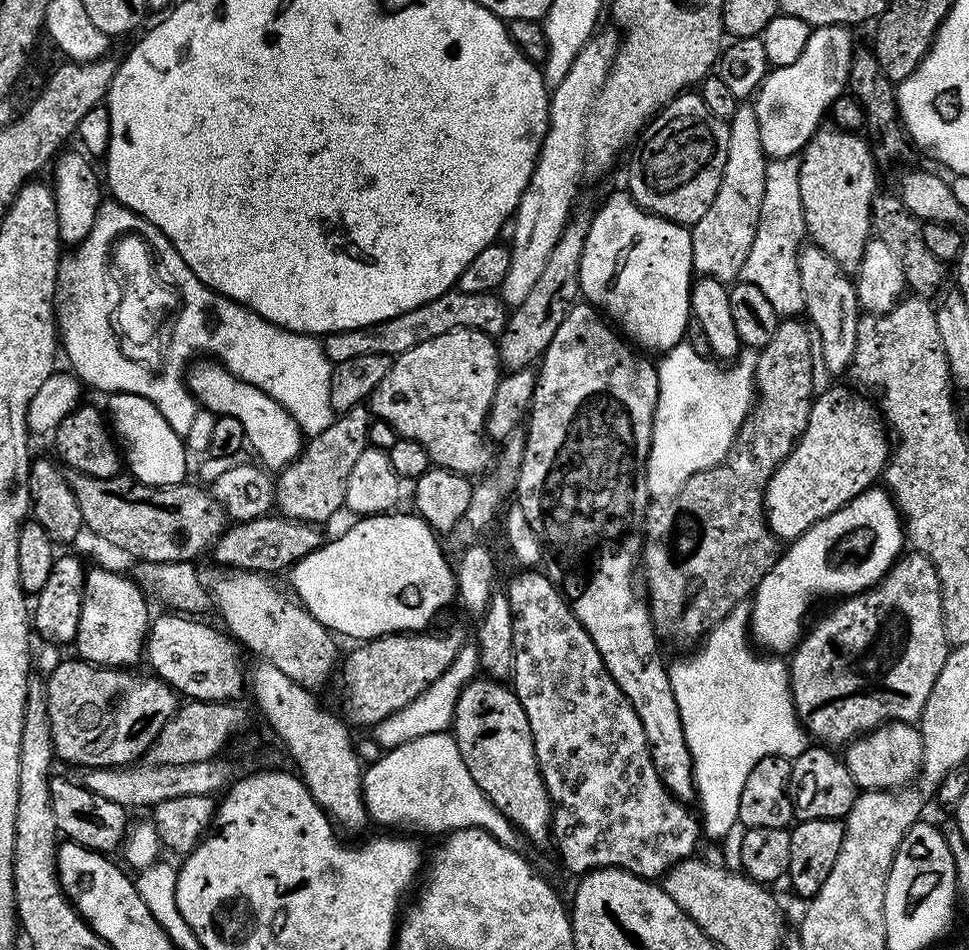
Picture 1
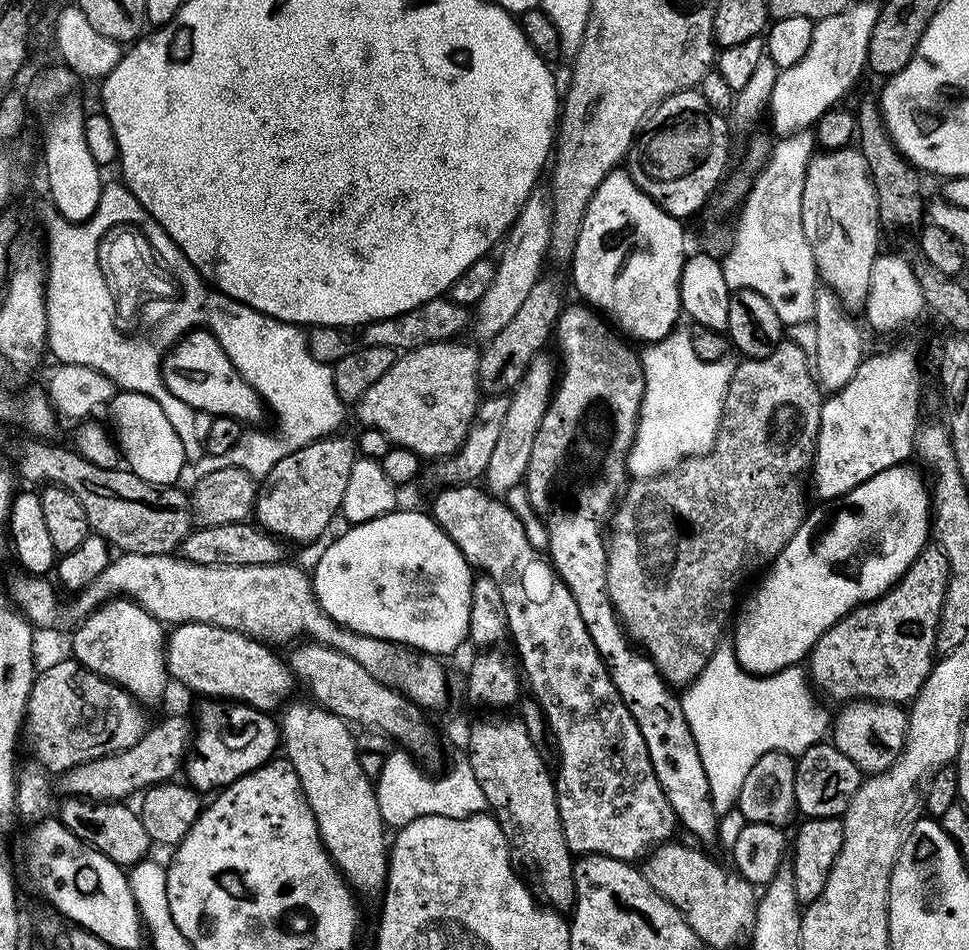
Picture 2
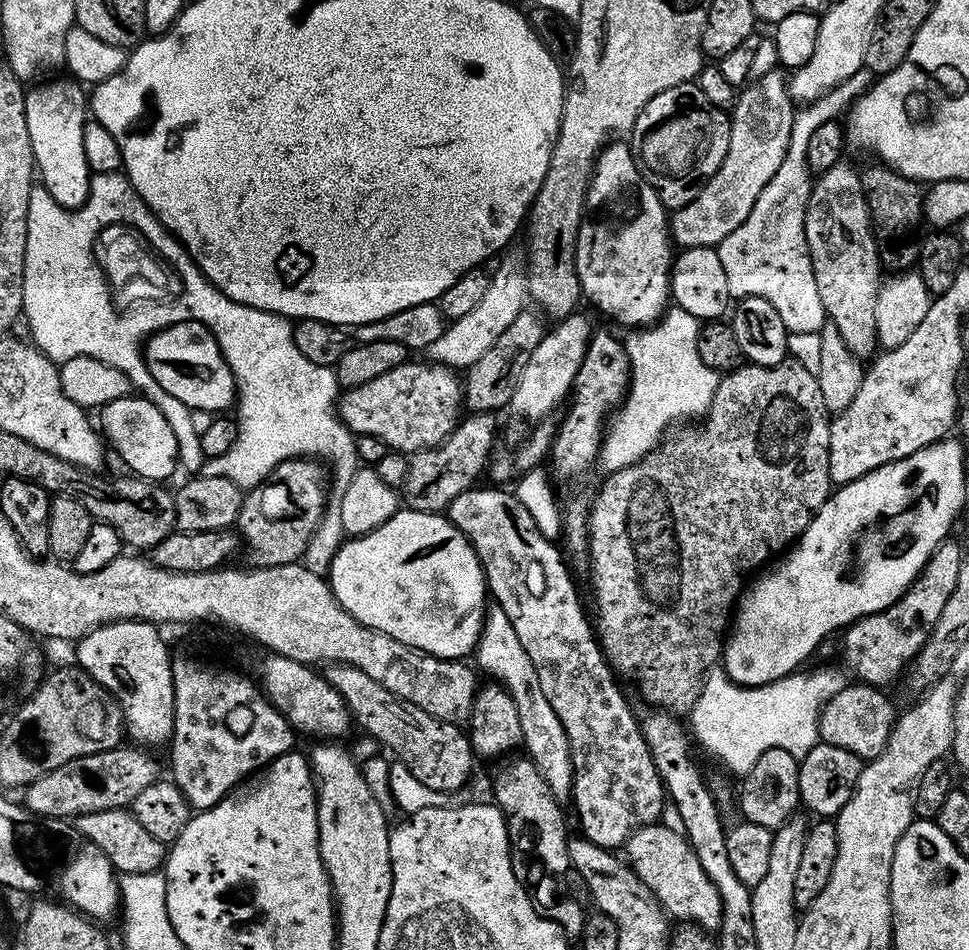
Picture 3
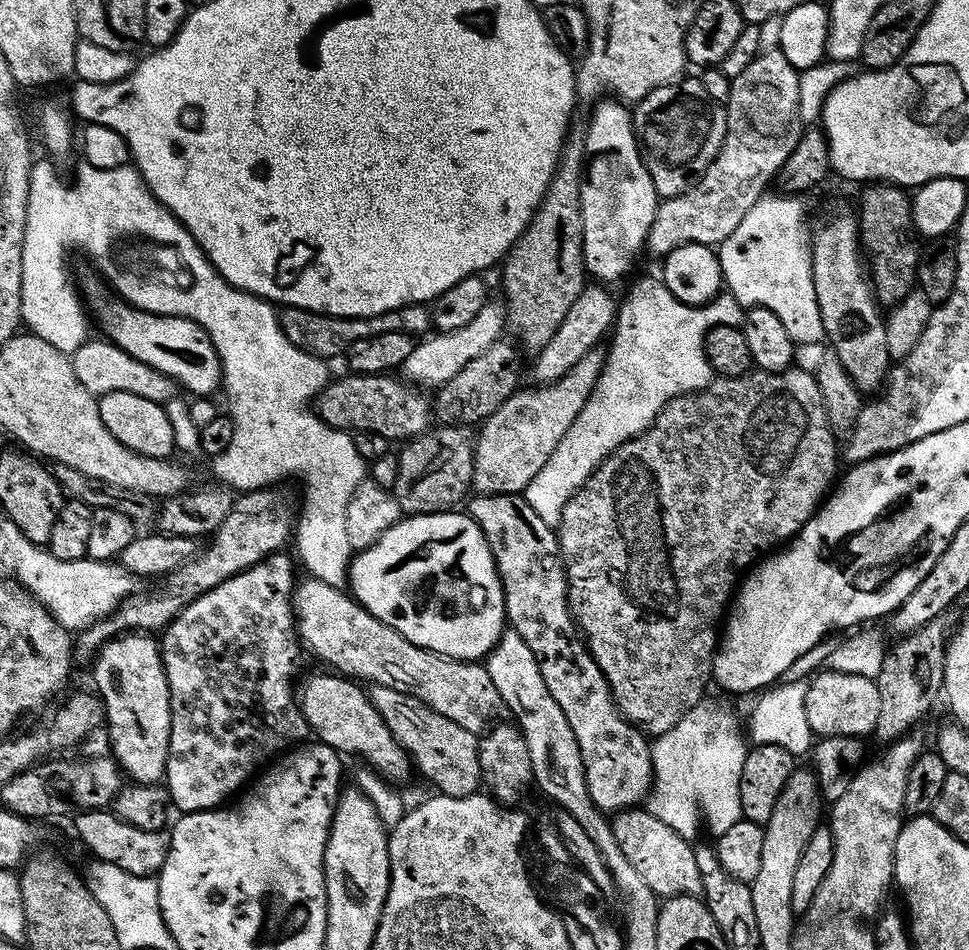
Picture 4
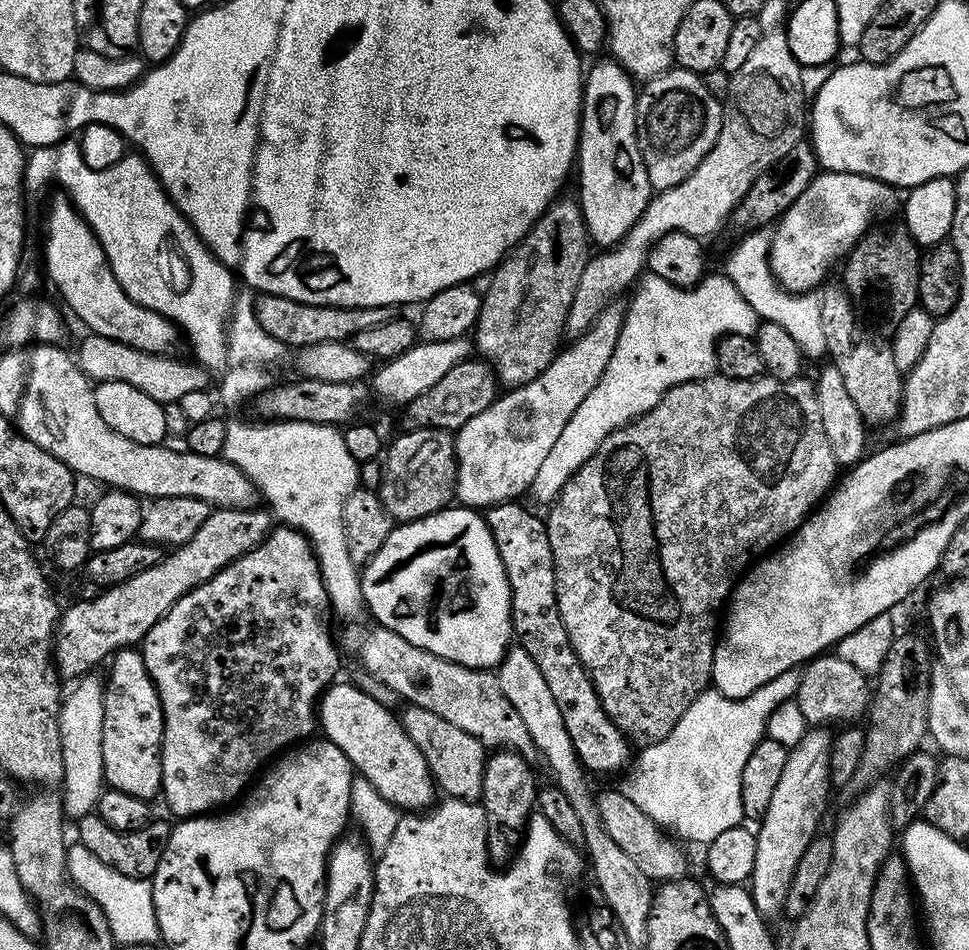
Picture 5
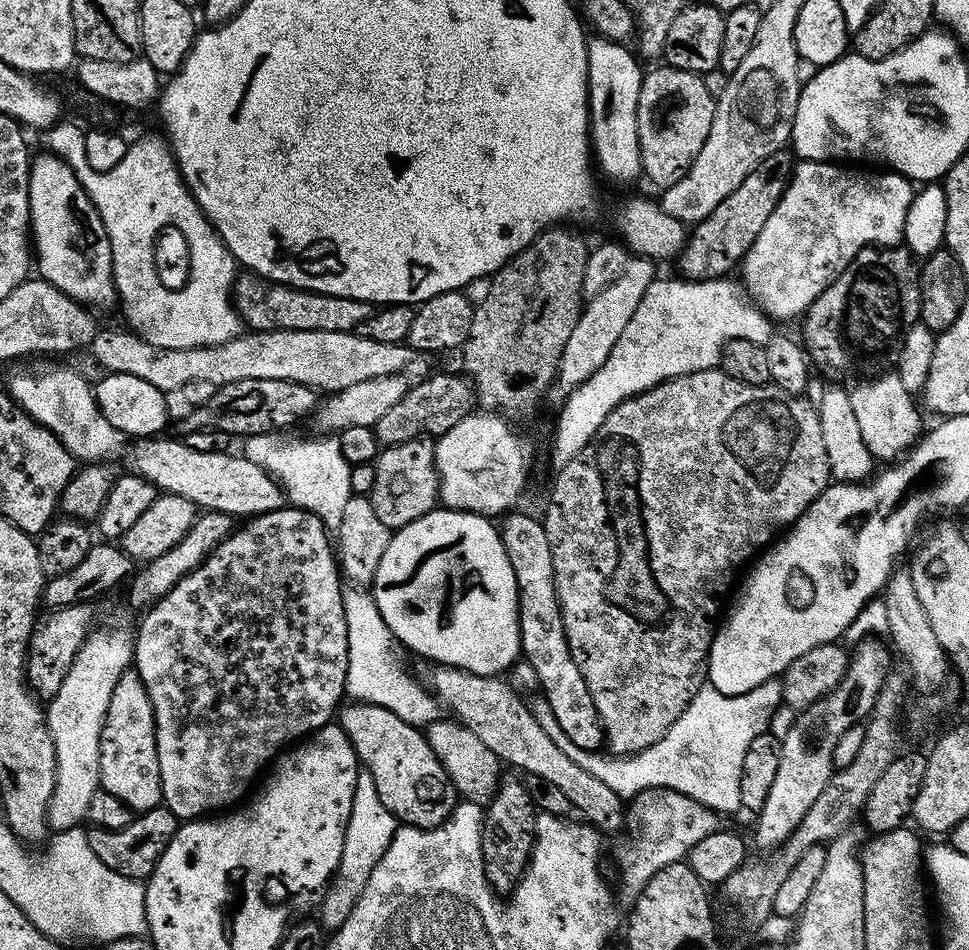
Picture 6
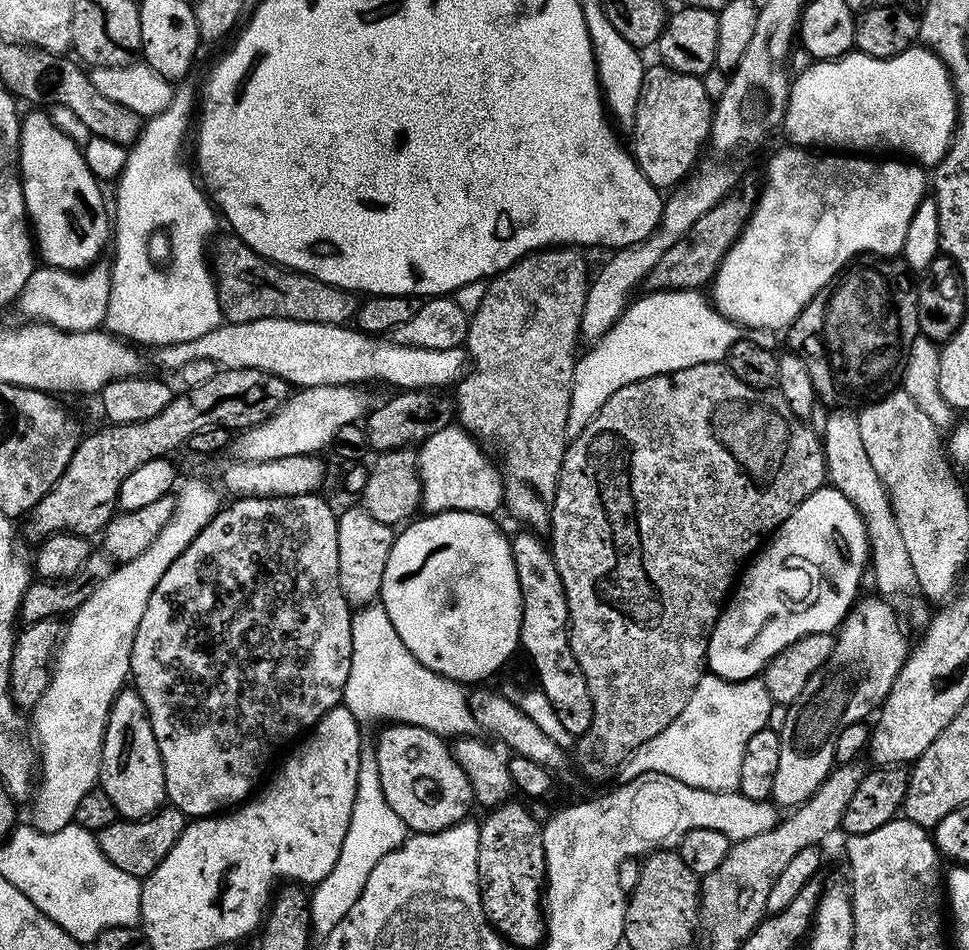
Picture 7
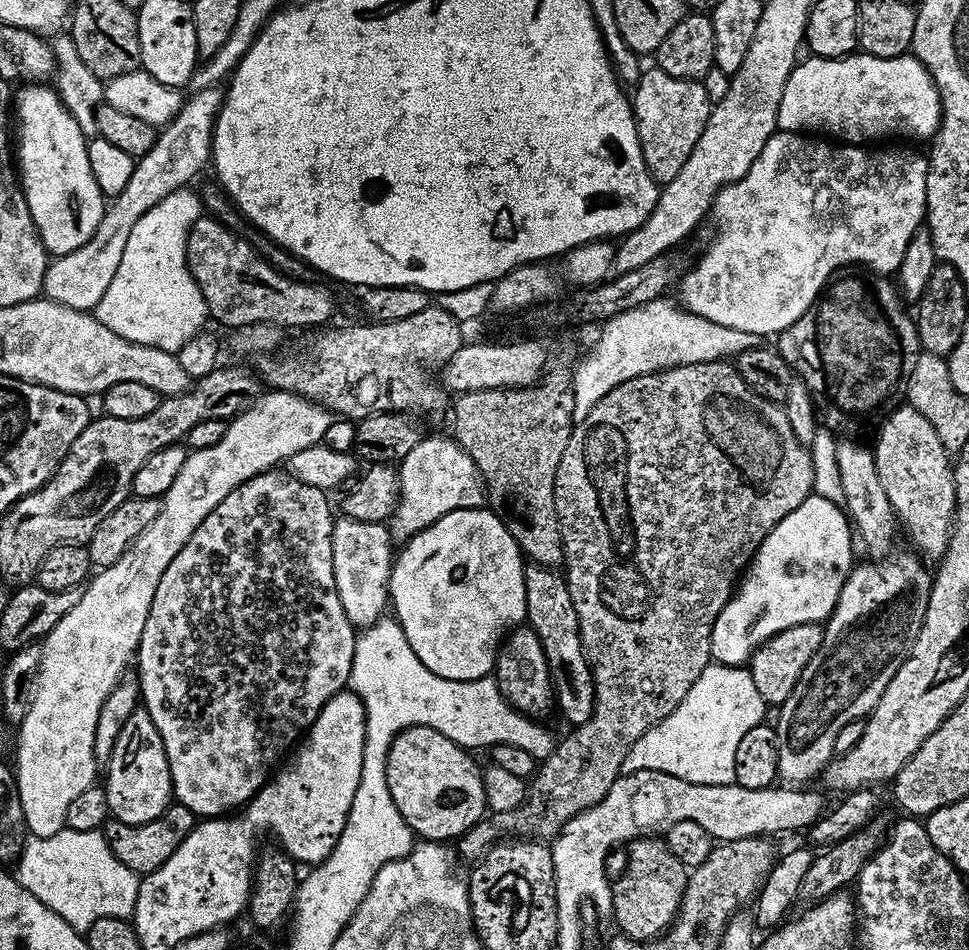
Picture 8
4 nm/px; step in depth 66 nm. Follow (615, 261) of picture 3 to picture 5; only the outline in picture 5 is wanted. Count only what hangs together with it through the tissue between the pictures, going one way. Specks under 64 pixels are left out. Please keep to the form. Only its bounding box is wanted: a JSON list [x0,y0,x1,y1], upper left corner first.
[578,58,654,246]

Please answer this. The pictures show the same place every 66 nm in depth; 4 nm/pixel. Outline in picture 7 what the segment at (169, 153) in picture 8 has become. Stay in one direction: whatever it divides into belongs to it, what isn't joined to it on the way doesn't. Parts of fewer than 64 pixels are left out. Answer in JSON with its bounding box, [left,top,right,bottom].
[20,262,112,332]

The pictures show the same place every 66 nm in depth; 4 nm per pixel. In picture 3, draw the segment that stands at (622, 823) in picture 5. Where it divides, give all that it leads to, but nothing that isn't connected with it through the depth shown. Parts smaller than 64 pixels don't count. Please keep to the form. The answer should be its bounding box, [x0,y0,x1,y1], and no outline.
[627,822,722,930]

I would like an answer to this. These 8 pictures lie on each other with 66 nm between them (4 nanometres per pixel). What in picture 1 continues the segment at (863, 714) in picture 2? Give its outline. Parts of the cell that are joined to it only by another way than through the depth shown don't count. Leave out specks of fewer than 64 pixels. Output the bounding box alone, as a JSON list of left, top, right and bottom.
[842,720,924,790]

